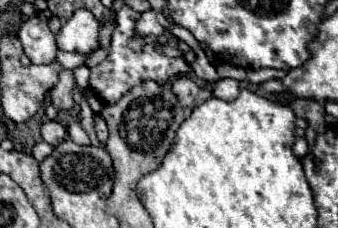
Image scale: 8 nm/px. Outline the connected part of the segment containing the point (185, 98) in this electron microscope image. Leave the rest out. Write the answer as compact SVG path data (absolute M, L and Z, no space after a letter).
M177 76L173 80L173 92L177 94L179 102L185 108L193 108L195 106L195 96L199 92L199 86L189 76Z

